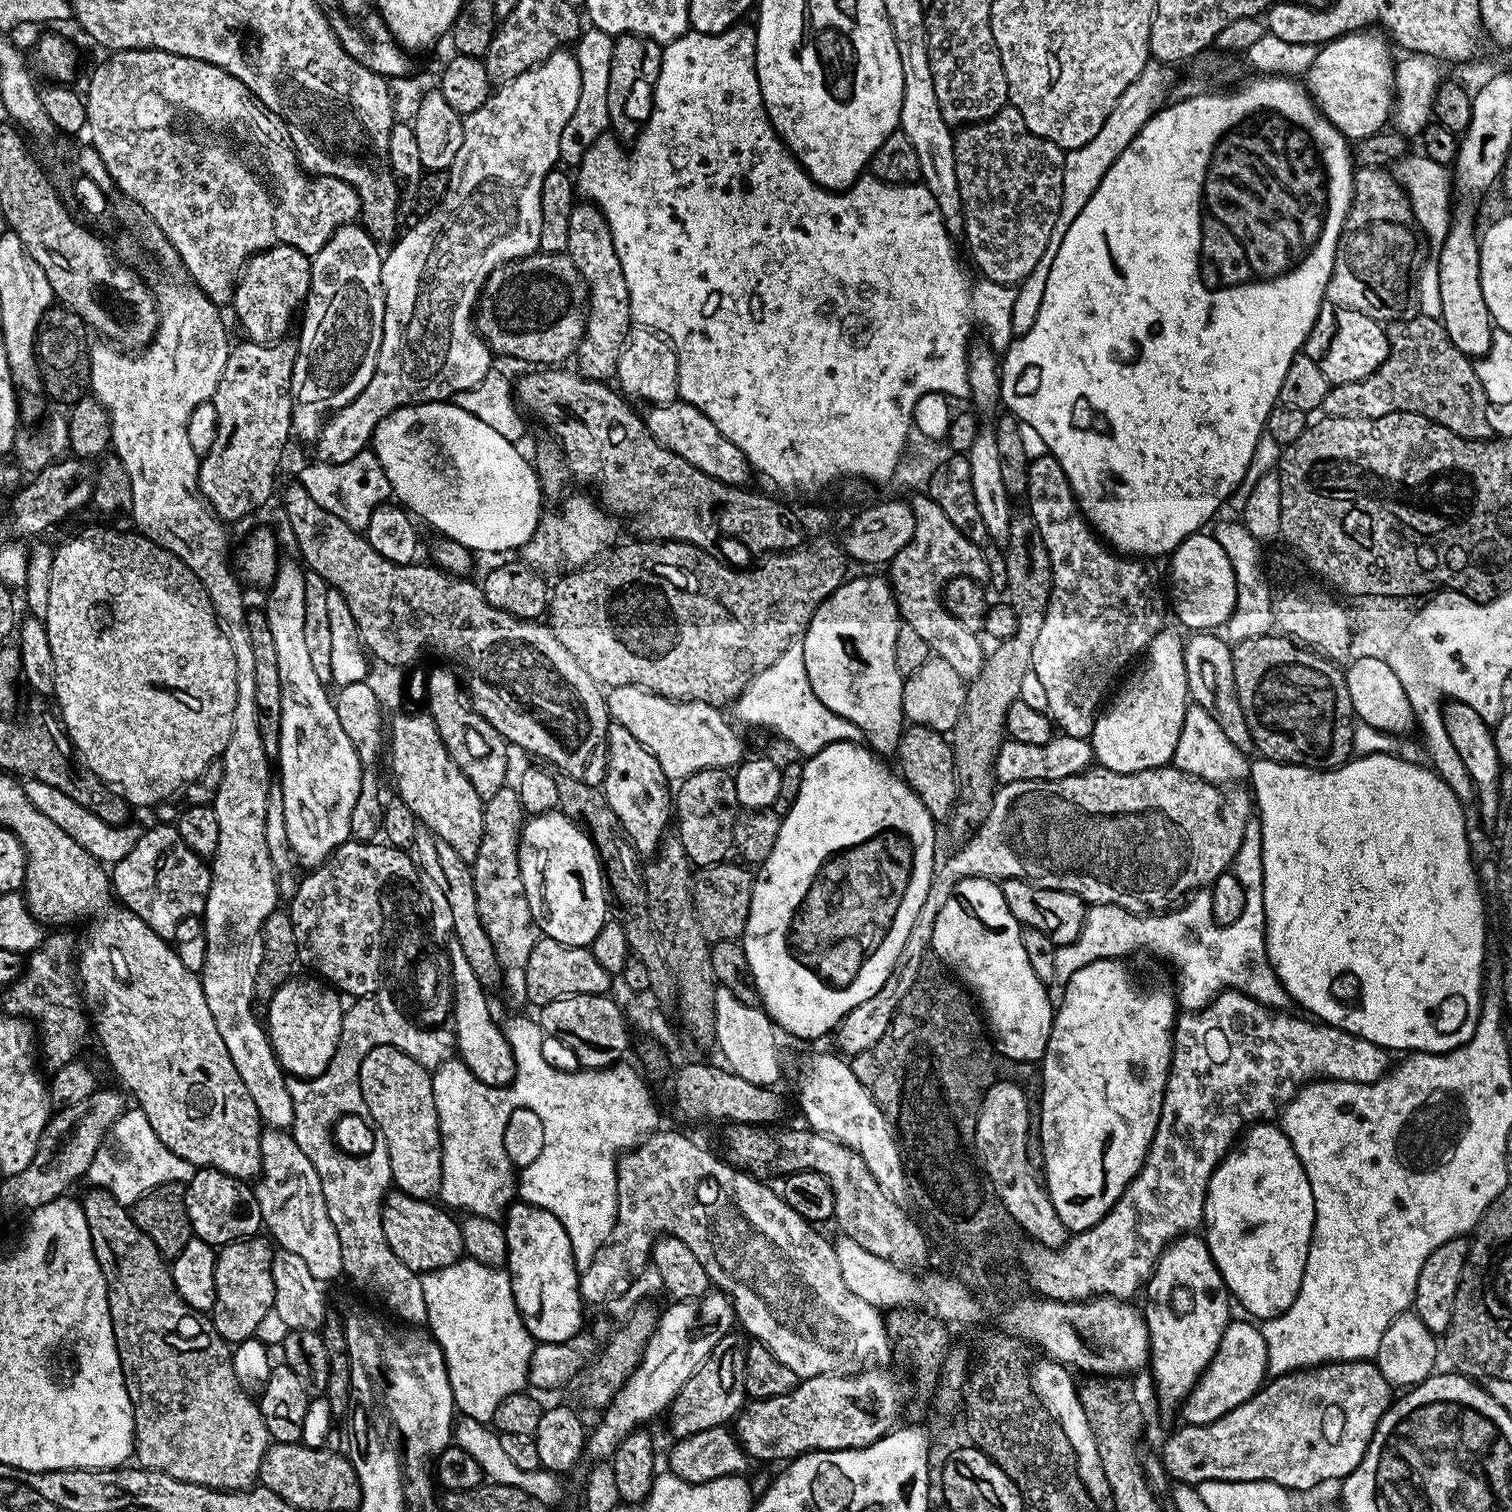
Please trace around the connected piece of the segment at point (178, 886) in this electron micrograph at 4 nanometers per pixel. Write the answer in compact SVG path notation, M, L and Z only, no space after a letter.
M157 823L157 828L141 831L134 850L111 865L110 879L115 899L129 908L150 930L172 938L183 920L199 917L206 906L212 885L212 870L206 860L194 852L171 823Z

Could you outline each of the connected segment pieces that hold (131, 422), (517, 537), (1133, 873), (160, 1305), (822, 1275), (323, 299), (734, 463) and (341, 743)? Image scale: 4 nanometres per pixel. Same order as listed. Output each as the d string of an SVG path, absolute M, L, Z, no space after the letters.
M176 276L157 278L156 286L154 284L158 313L156 335L143 350L129 354L108 342L91 345L91 391L112 421L111 451L121 459L122 465L126 466L126 473L130 476L133 494L130 518L136 523L133 524L135 531L150 538L158 546L170 550L170 554L177 556L198 577L210 598L216 619L237 656L243 648L252 648L246 607L244 608L244 592L240 589L241 581L237 573L234 568L232 573L232 568L228 565L228 536L224 533L225 525L200 494L200 456L194 446L190 446L188 433L188 423L194 406L209 403L212 395L216 393L222 370L226 370L230 343L228 344L228 332L224 329L224 320L220 317L221 309L197 284L192 283L191 279L183 279L179 280Z
M413 402L395 408L378 422L370 445L389 479L392 496L413 517L424 519L443 537L465 544L473 554L521 549L540 525L540 479L536 477L533 461L529 457L527 460L516 447L513 441L502 438L498 430L486 426L482 418L462 410L454 402Z
M1092 766L1057 780L1019 780L1000 784L999 794L993 796L986 818L975 825L971 835L961 843L965 844L957 850L956 857L945 864L943 861L933 871L926 902L922 902L922 910L918 910L918 918L914 918L914 926L910 926L910 938L906 938L906 946L902 954L898 954L898 962L894 962L890 978L882 982L882 990L878 990L874 998L862 1002L862 1006L854 1006L839 1025L840 1034L836 1038L840 1043L839 1051L848 1058L857 1056L870 1050L870 1046L886 1034L896 1007L909 993L918 975L919 963L930 952L936 915L938 910L942 910L957 880L966 876L984 876L997 882L1027 880L1041 888L1066 890L1083 898L1088 906L1113 904L1137 914L1163 914L1191 897L1195 888L1207 889L1223 872L1231 869L1238 846L1242 844L1246 822L1254 816L1254 797L1247 787L1242 787L1223 788L1173 766L1134 774Z
M92 1188L85 1196L82 1196L84 1213L86 1214L86 1226L90 1226L90 1238L94 1246L94 1258L104 1275L104 1281L108 1287L108 1305L110 1306L110 1322L114 1326L114 1338L118 1346L118 1358L124 1371L124 1379L130 1385L130 1402L134 1414L134 1460L141 1469L158 1471L170 1478L186 1483L197 1483L203 1488L216 1488L219 1492L243 1492L257 1483L262 1458L266 1454L270 1443L270 1437L266 1430L266 1422L260 1413L260 1405L244 1387L238 1382L232 1365L232 1348L228 1341L222 1339L216 1332L211 1319L207 1315L195 1312L178 1294L174 1286L174 1278L170 1271L169 1261L154 1246L154 1242L134 1222L129 1209L119 1204L109 1192L103 1188Z
M657 1130L652 1135L644 1137L635 1148L623 1153L617 1159L616 1221L606 1245L606 1252L612 1255L617 1270L624 1276L629 1275L628 1277L639 1273L649 1263L653 1244L665 1233L678 1238L678 1242L686 1242L687 1248L694 1254L694 1258L698 1258L698 1262L702 1262L709 1281L731 1299L732 1309L739 1327L741 1324L745 1328L743 1331L749 1337L752 1335L752 1338L766 1345L774 1354L774 1358L778 1358L778 1362L790 1366L790 1370L794 1370L797 1378L807 1378L817 1374L840 1374L845 1370L856 1370L867 1365L871 1361L868 1360L871 1356L886 1351L888 1348L888 1332L884 1329L883 1318L880 1317L883 1316L881 1309L870 1306L870 1302L862 1302L862 1298L858 1298L858 1294L854 1294L854 1290L850 1290L850 1286L846 1286L846 1282L842 1282L842 1270L838 1270L838 1258L836 1257L833 1241L831 1239L827 1240L824 1236L819 1236L816 1233L819 1231L813 1225L800 1217L794 1210L790 1210L790 1206L785 1202L779 1191L771 1192L766 1185L759 1184L756 1181L759 1179L755 1175L749 1174L723 1159L721 1160L716 1156L711 1156L702 1145L695 1144L690 1137L683 1136L680 1132L663 1132L663 1130Z
M353 222L334 230L326 246L322 246L322 250L311 257L312 285L302 312L304 325L300 328L292 371L292 430L304 440L315 441L329 415L358 398L358 394L366 390L366 382L374 378L384 329L384 287L380 284L382 252L376 248L379 248L377 241L359 223Z
M673 402L657 404L649 407L647 411L646 423L653 438L674 454L686 458L690 466L702 470L706 475L722 481L723 484L744 486L749 483L748 459L742 454L742 450L738 450L738 446L734 446L734 442L730 442L730 438L721 434L718 426L710 422L710 418L706 418L706 414L702 414L702 410L683 402Z
M295 559L288 560L279 565L276 570L276 577L272 579L268 592L268 605L263 605L262 611L266 614L266 618L270 622L270 634L274 637L274 647L276 648L278 657L278 678L282 681L282 730L280 731L280 754L278 757L278 763L280 763L280 777L278 777L278 783L282 790L282 806L284 807L284 813L286 814L286 838L288 844L292 847L295 859L300 860L305 864L305 869L311 870L323 864L329 856L332 855L332 851L338 846L342 846L351 837L352 832L350 828L350 814L353 813L354 802L358 799L360 792L360 778L361 778L361 766L358 758L358 754L355 753L353 743L347 738L341 722L338 722L338 710L336 709L333 697L329 694L329 689L324 683L322 683L317 677L316 671L313 671L313 662L310 658L309 651L305 645L305 589L303 586L303 578L305 569L301 567Z

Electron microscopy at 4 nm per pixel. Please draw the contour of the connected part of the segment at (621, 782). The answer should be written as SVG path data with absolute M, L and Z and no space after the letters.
M615 722L608 725L608 765L602 791L633 849L640 854L655 853L669 831L670 817L674 812L670 784L664 778L658 758L654 758L654 754L650 754L650 750L646 750L646 746L626 730L626 726Z

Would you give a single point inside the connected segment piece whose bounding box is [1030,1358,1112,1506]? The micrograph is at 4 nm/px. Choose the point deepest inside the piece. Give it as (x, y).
(1051, 1383)

